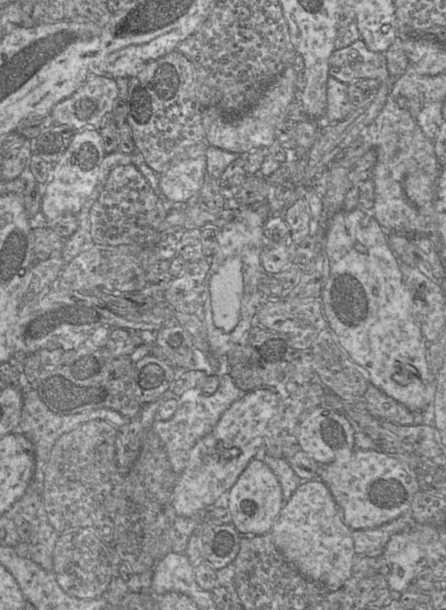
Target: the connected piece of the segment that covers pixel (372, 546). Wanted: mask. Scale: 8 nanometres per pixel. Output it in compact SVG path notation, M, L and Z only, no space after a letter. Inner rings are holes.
M409 511L377 528L352 530L355 554L359 557L378 557L392 535L408 531L415 525Z

